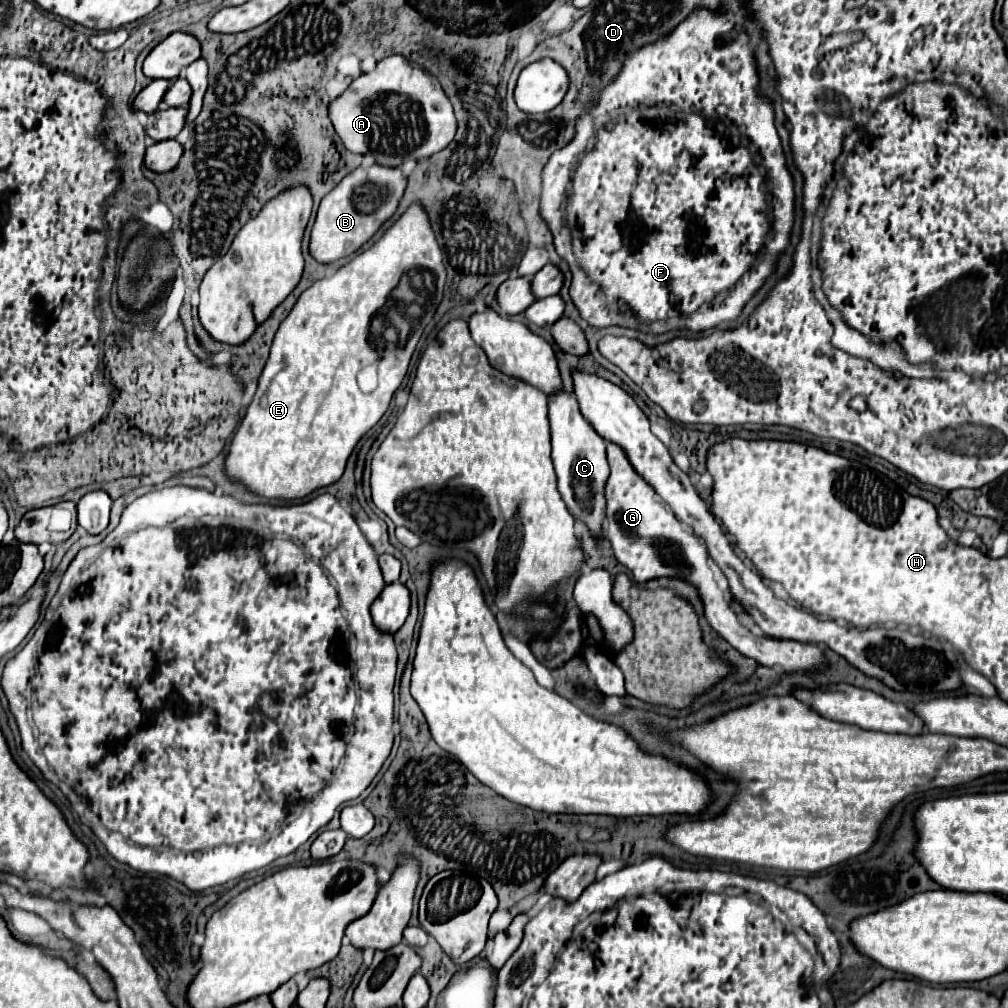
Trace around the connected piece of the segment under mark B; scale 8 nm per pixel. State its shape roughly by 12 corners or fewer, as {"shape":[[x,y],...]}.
{"shape":[[347,174],[319,204],[311,258],[357,252],[393,216],[407,176]]}

